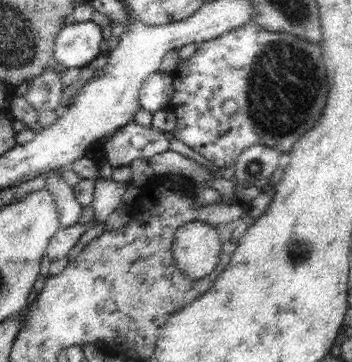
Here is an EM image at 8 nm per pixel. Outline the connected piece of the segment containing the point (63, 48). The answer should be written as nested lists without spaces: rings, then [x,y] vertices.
[[[92,20],[65,25],[56,36],[54,58],[64,68],[84,68],[103,55],[100,44],[103,33]]]

